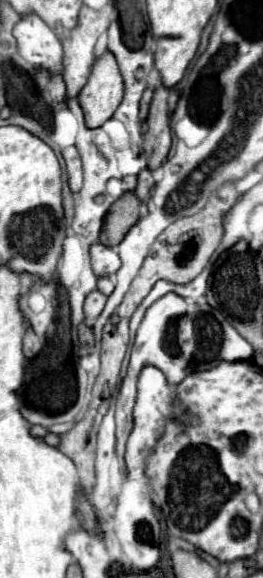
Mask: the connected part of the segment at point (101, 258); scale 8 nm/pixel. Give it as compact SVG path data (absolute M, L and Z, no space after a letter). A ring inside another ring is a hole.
M95 243L91 245L91 265L93 265L95 275L103 277L103 275L113 275L121 267L121 261L113 247Z

